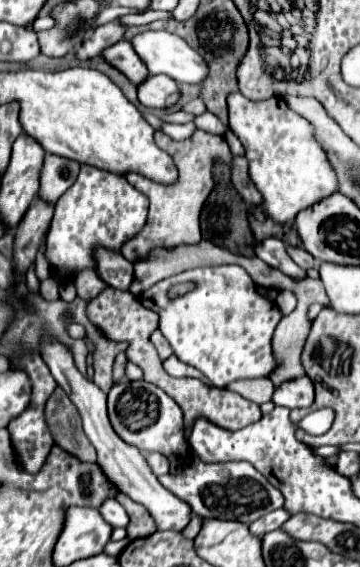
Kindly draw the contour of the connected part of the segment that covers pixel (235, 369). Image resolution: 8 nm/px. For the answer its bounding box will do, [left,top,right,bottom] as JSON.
[139,265,282,387]

